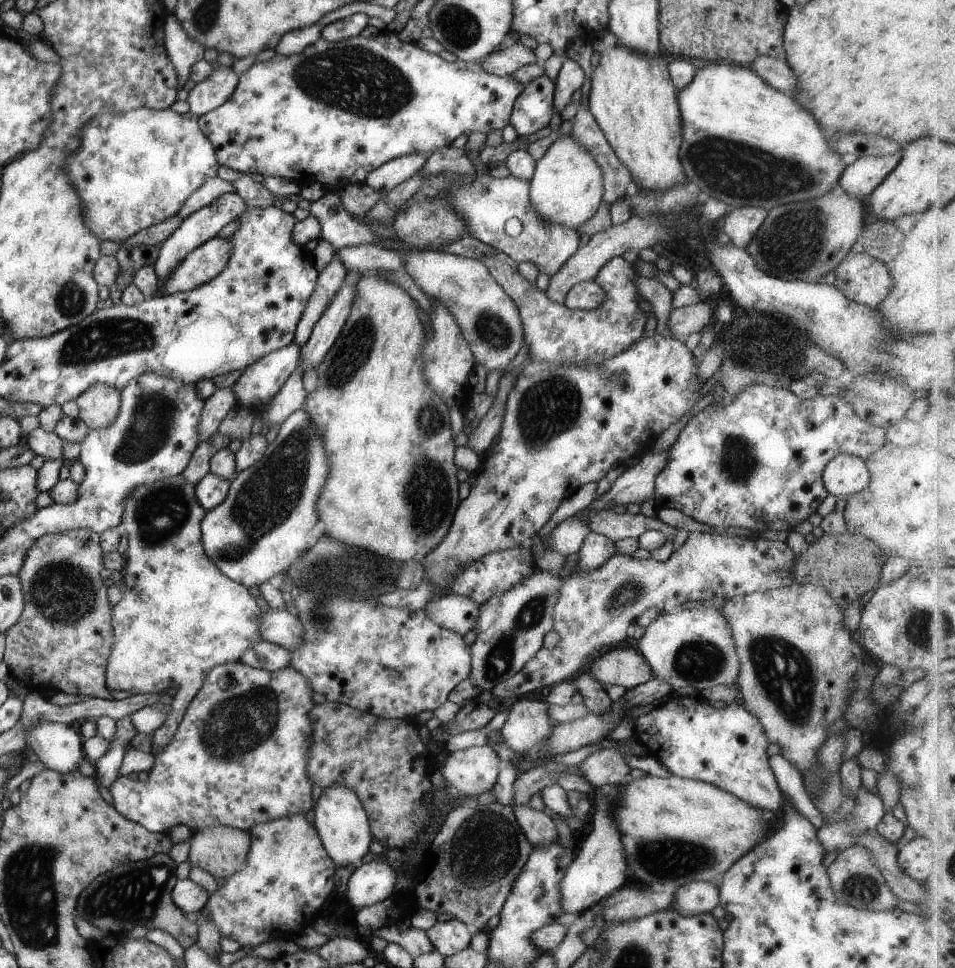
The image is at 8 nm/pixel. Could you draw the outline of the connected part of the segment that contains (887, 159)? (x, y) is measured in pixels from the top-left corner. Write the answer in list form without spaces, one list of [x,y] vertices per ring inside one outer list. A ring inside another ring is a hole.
[[[896,150],[887,156],[865,155],[843,167],[840,172],[838,189],[856,199],[864,200],[868,194],[897,166],[902,151]]]

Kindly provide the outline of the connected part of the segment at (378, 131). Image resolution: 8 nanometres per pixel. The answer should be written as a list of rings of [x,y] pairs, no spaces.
[[[381,30],[375,34],[373,37],[369,37],[368,39],[364,39],[362,36],[354,36],[346,38],[342,41],[326,41],[325,39],[322,39],[319,37],[313,44],[310,44],[309,46],[306,46],[299,54],[291,55],[288,57],[284,57],[281,55],[275,54],[273,58],[270,60],[267,60],[267,62],[263,63],[253,63],[250,68],[248,68],[247,71],[242,73],[238,76],[238,83],[235,85],[235,90],[232,90],[231,96],[227,98],[227,100],[217,108],[214,108],[213,110],[210,110],[209,112],[206,112],[205,114],[202,114],[201,116],[197,117],[197,124],[199,127],[199,130],[205,135],[205,138],[211,143],[211,146],[213,147],[216,161],[219,166],[225,166],[225,168],[231,168],[231,170],[237,170],[240,172],[249,173],[250,175],[254,173],[258,173],[259,175],[263,175],[264,177],[279,177],[284,178],[290,181],[293,181],[294,183],[297,183],[301,187],[307,186],[307,184],[311,184],[314,182],[317,182],[317,184],[321,184],[324,188],[324,190],[335,190],[340,191],[343,188],[345,188],[348,184],[351,183],[363,183],[365,180],[365,177],[372,171],[375,170],[378,166],[381,166],[384,162],[387,162],[388,160],[391,160],[392,158],[395,158],[399,155],[404,155],[405,153],[411,152],[411,151],[417,151],[418,153],[425,153],[429,154],[432,150],[438,149],[441,146],[448,146],[451,141],[454,138],[457,138],[460,134],[466,134],[472,132],[483,132],[487,133],[489,130],[495,130],[497,128],[503,128],[509,120],[510,112],[512,109],[513,101],[515,100],[515,97],[518,96],[519,92],[521,92],[521,89],[523,88],[523,85],[516,81],[515,79],[512,79],[510,75],[504,76],[504,77],[498,77],[497,75],[489,74],[488,72],[485,72],[479,63],[476,61],[471,62],[465,62],[460,61],[457,59],[454,62],[447,62],[444,59],[441,59],[439,55],[428,53],[427,51],[423,51],[419,49],[414,43],[403,43],[400,42],[397,38],[396,33],[390,33],[387,30]]]

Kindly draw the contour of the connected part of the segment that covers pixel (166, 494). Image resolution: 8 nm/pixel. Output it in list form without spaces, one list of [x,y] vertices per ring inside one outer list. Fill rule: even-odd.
[[[175,475],[136,486],[125,499],[119,533],[127,533],[128,547],[121,581],[123,596],[112,606],[112,647],[105,672],[106,689],[137,693],[161,693],[175,690],[171,710],[157,730],[152,732],[150,754],[157,755],[173,738],[188,702],[203,684],[206,674],[223,663],[240,660],[243,651],[261,640],[258,628],[260,611],[247,587],[223,576],[207,558],[201,544],[200,520],[205,514],[194,495],[194,485]]]

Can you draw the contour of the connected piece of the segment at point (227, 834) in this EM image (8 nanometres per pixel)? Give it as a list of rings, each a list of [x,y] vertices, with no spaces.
[[[214,826],[194,831],[189,842],[187,861],[221,882],[243,866],[250,838],[245,831]]]

